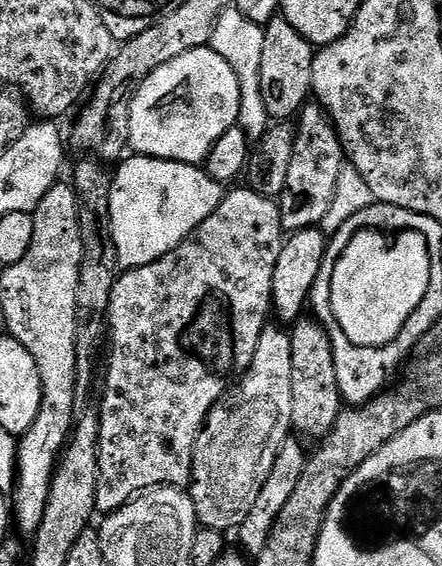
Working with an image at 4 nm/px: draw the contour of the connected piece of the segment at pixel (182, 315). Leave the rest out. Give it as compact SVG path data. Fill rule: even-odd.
M250 189L243 191L228 190L217 205L217 209L196 229L190 239L186 239L175 251L165 253L157 261L144 267L132 267L124 270L116 278L113 293L109 297L107 325L105 331L105 355L107 351L107 368L102 368L103 396L99 399L97 414L99 417L99 476L95 493L95 509L100 516L112 515L124 507L136 495L151 490L152 487L186 488L191 482L193 449L199 436L199 430L207 421L207 415L215 404L231 390L233 384L249 369L253 353L257 353L257 337L261 337L264 327L268 326L272 314L271 290L273 289L273 269L277 257L281 257L285 232L281 225L279 204L274 199L261 197Z

